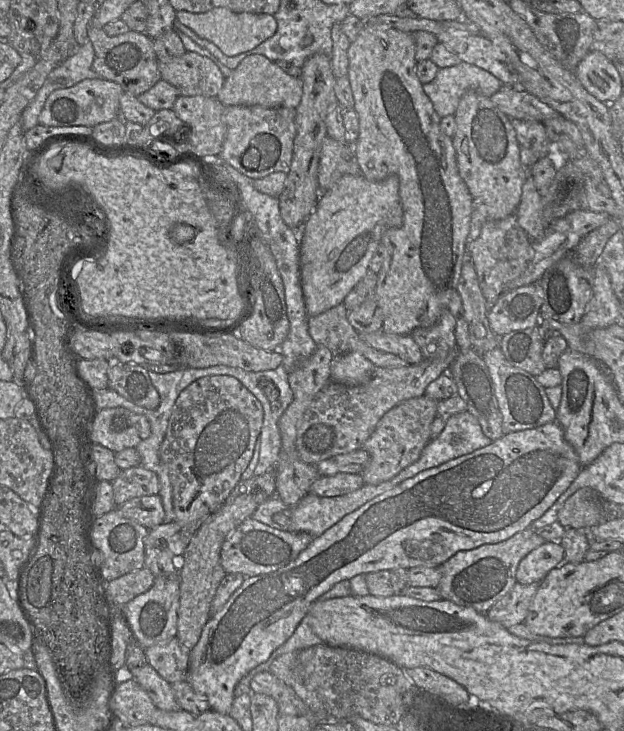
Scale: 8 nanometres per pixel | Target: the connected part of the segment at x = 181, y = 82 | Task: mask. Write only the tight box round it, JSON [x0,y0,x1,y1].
[159,51,225,98]

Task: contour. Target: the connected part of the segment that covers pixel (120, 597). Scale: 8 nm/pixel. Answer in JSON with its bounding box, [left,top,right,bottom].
[105,566,154,606]

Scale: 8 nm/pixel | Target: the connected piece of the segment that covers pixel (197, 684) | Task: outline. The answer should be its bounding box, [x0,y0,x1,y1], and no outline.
[186,422,582,714]

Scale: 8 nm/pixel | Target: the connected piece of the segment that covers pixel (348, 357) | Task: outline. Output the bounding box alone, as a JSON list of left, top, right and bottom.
[330,352,376,386]

